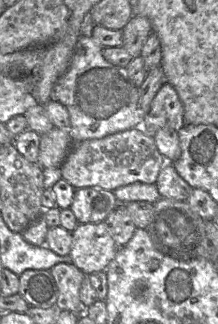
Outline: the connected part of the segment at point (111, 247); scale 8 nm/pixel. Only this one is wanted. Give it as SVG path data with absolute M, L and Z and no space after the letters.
M106 223L78 224L72 231L72 263L85 275L105 271L119 247Z

